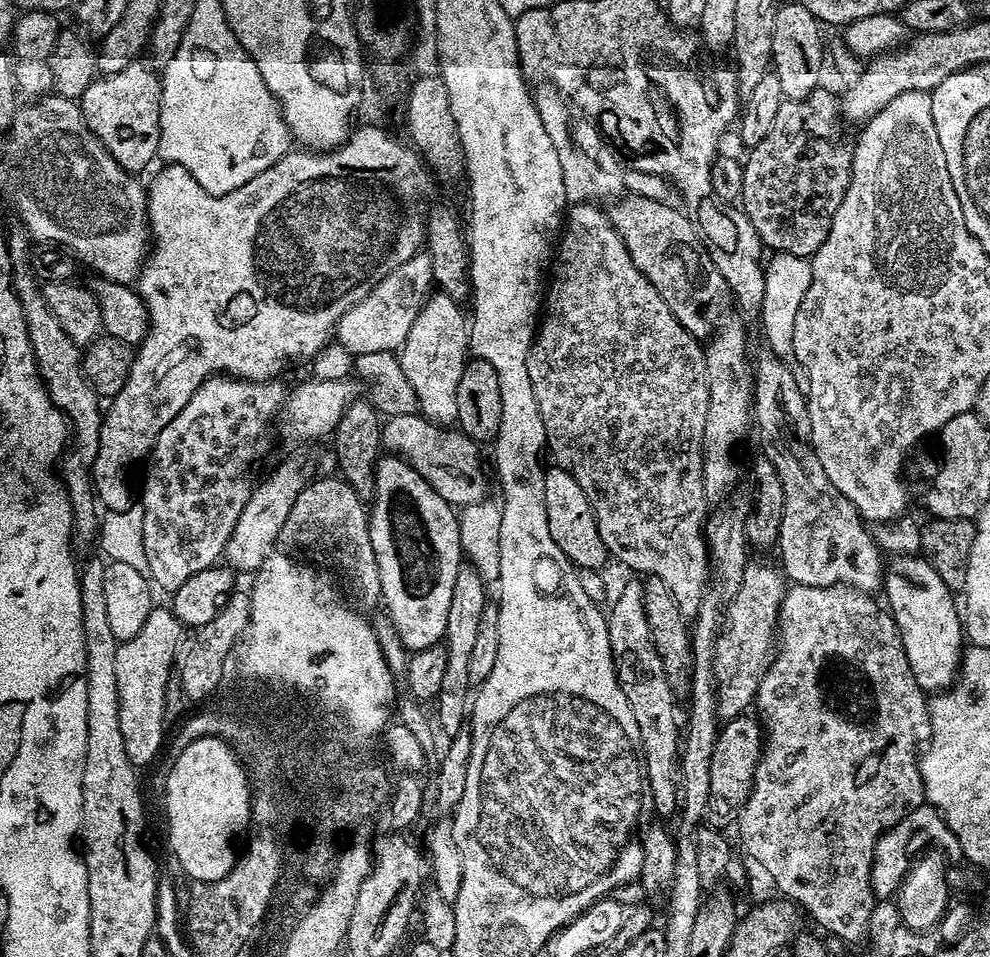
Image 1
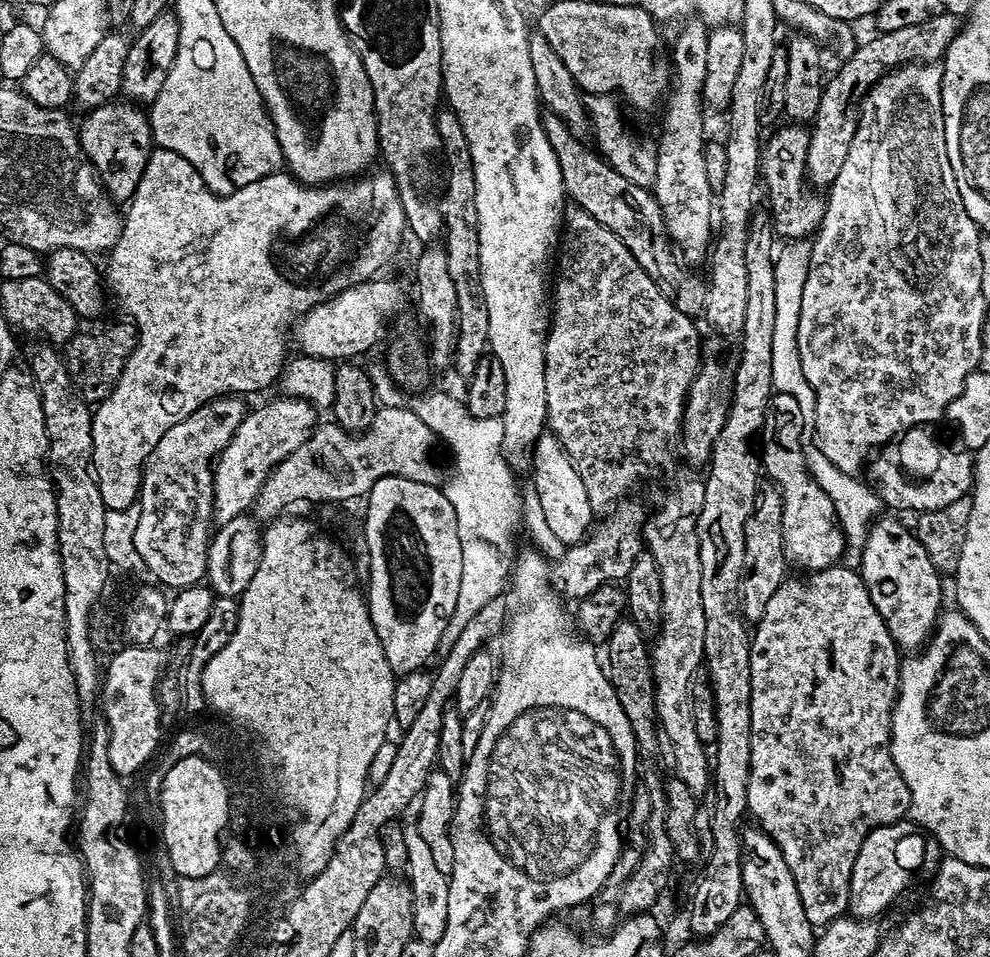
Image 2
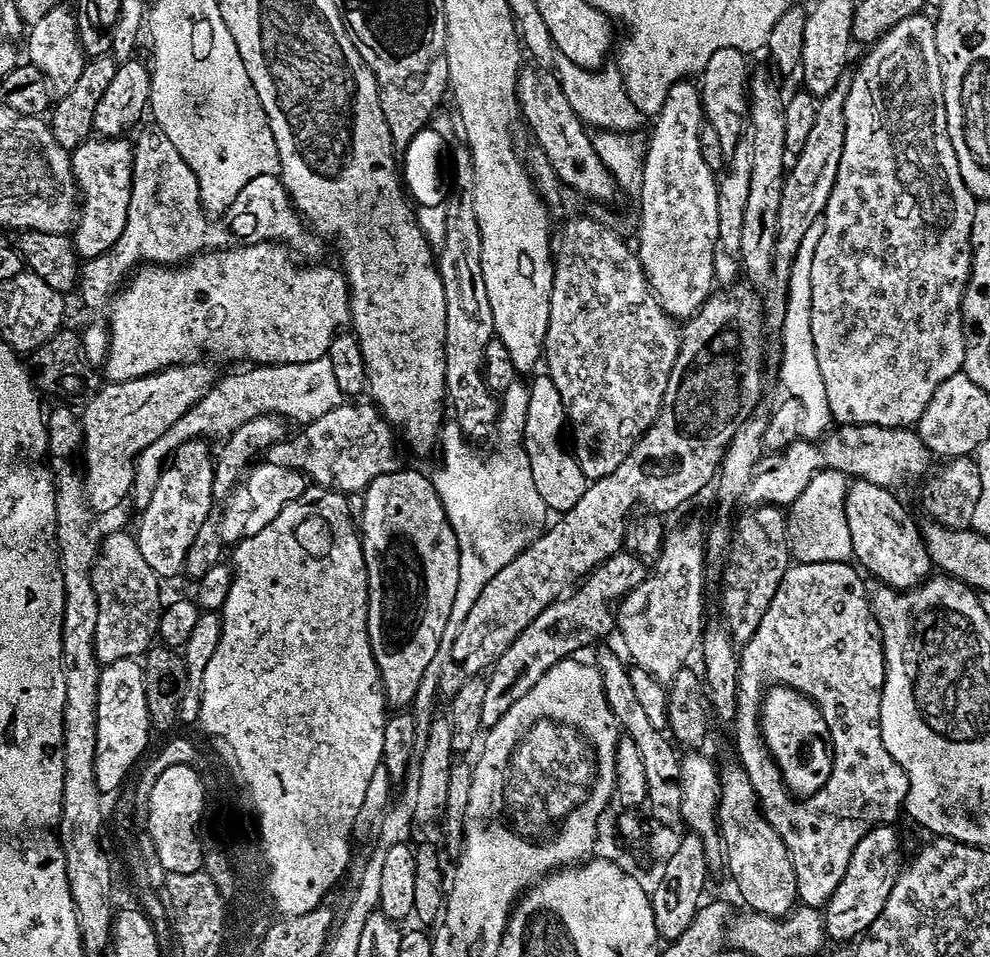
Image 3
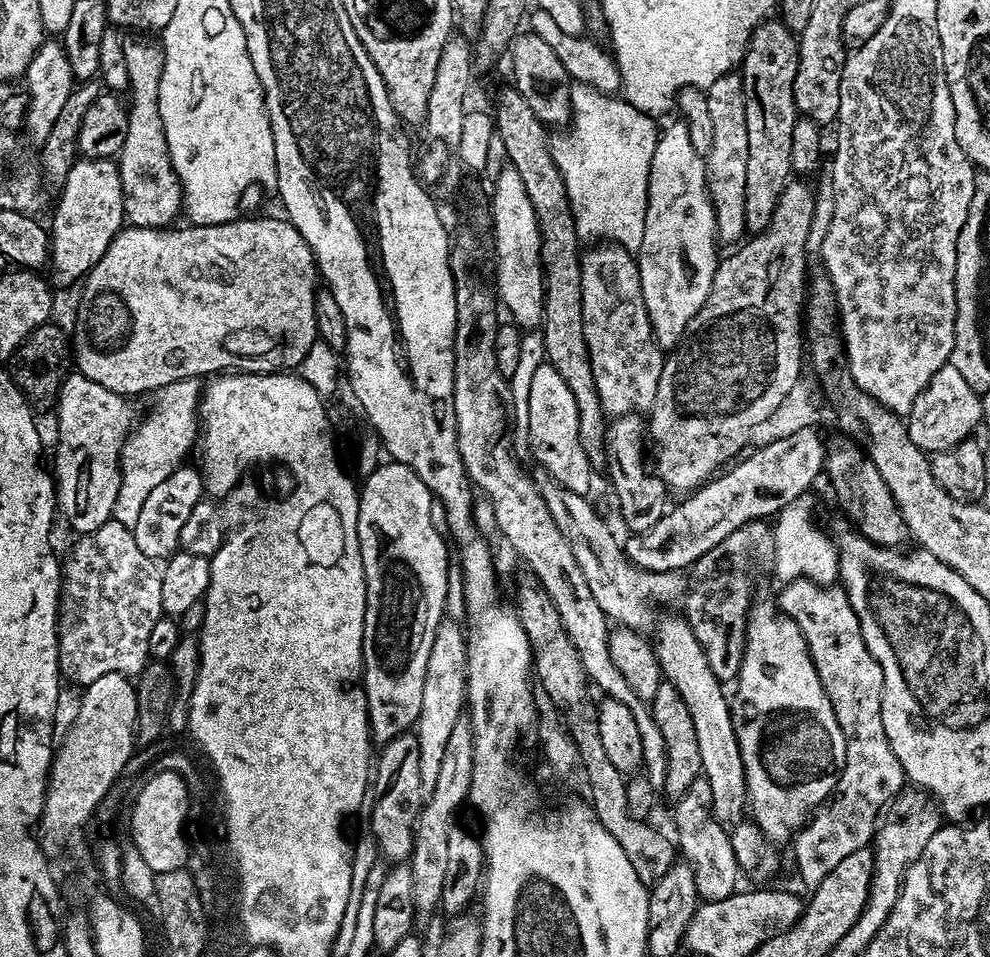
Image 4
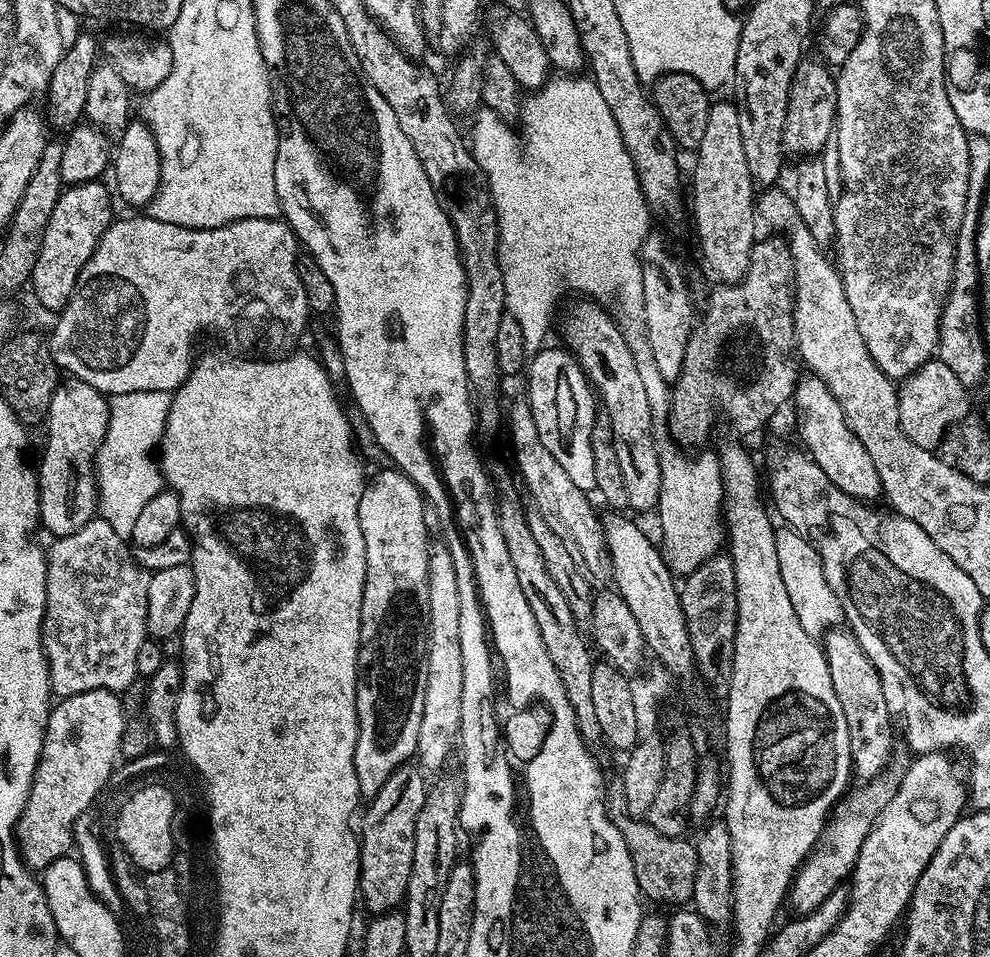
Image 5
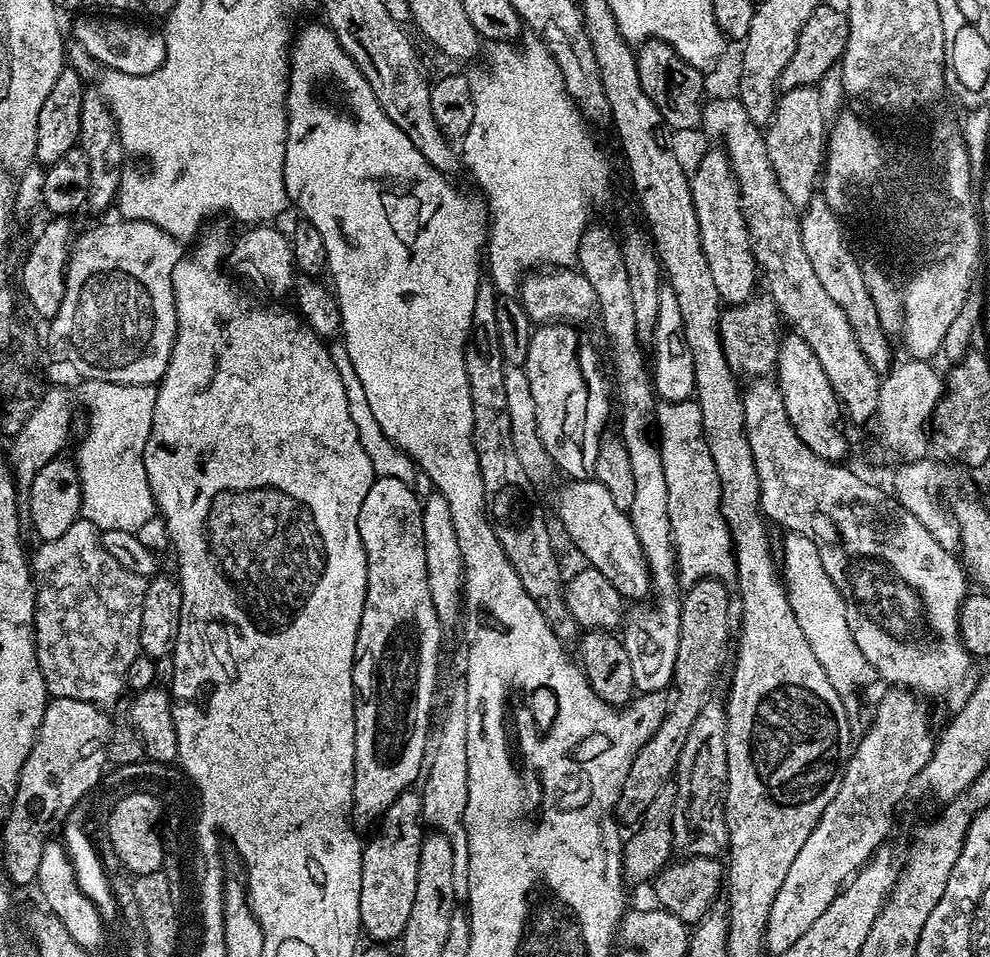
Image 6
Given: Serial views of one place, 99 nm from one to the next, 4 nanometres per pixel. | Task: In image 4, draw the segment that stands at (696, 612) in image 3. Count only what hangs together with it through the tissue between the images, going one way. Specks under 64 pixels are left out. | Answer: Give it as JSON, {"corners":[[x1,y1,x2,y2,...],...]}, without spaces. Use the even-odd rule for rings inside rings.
{"corners":[[551,478,539,481,538,487,550,518,554,518,558,530,562,530,562,538,566,538,570,550,574,550,574,559,578,561,582,575,590,585,590,591,594,593,598,606,609,621,626,628,648,630,654,624,652,607,659,600,681,599,686,588,681,573,647,572,630,563,624,554,621,541,612,537,612,532,604,525,603,518,592,509,588,496,574,494]]}

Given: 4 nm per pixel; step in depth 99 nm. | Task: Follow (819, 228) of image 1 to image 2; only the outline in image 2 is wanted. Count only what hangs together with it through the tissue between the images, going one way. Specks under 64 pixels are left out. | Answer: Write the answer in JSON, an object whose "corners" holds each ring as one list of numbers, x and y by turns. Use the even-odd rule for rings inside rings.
{"corners":[[795,122,785,125,785,128,777,127,777,132,769,140,767,137,763,141,760,178,763,191,764,188,768,191,766,208,772,214,772,228,777,237,791,242,811,237,815,233,824,217,826,200,819,191,813,190,808,182,807,150,811,138,809,129]]}

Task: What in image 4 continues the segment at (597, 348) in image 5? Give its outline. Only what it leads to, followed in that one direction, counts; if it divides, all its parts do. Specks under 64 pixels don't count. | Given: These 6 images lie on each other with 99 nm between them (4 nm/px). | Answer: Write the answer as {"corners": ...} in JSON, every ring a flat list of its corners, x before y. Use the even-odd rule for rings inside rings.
{"corners":[[643,415,617,416,607,425,604,433,604,450,606,453,606,473,612,479,612,488,620,499,620,516,632,534,650,530,658,518,666,511,664,499,670,495,669,489,659,476,653,474,644,465,646,456,646,420]]}

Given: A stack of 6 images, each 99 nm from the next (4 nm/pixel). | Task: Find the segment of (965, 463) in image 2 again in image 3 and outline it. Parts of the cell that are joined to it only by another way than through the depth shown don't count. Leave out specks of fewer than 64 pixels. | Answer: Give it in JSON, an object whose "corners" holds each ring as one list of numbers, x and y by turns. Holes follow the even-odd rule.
{"corners":[[842,424,813,442,798,438,783,452,768,454,761,459,746,493,749,505,775,504,790,506,806,490,806,486,825,469,843,472,845,477,874,482,889,490,896,490,907,480,927,477,930,453,922,438,911,427,882,428,873,424]]}

